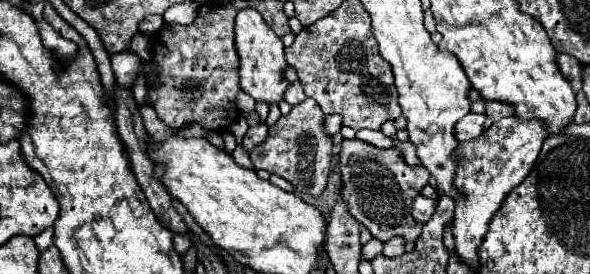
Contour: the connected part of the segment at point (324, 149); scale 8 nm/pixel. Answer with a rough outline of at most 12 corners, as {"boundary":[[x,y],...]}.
{"boundary":[[312,97],[280,117],[254,167],[320,195],[334,147]]}

